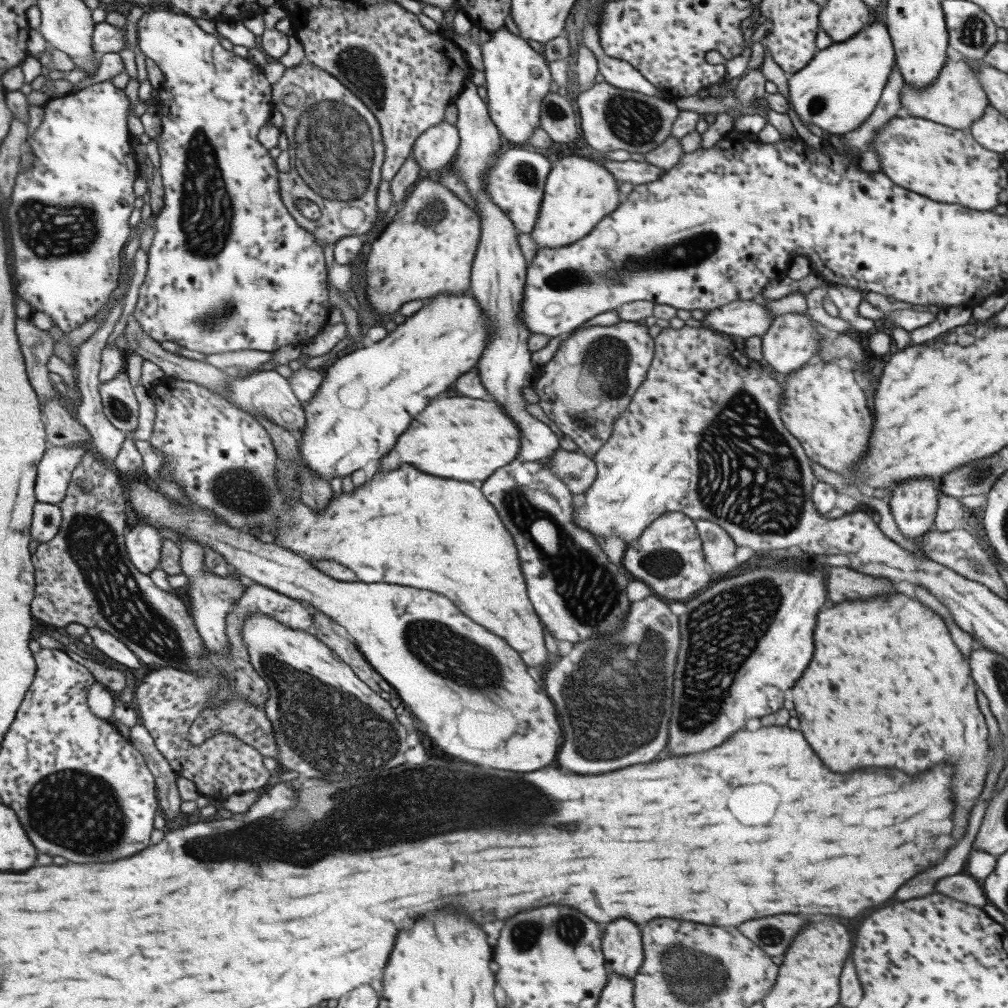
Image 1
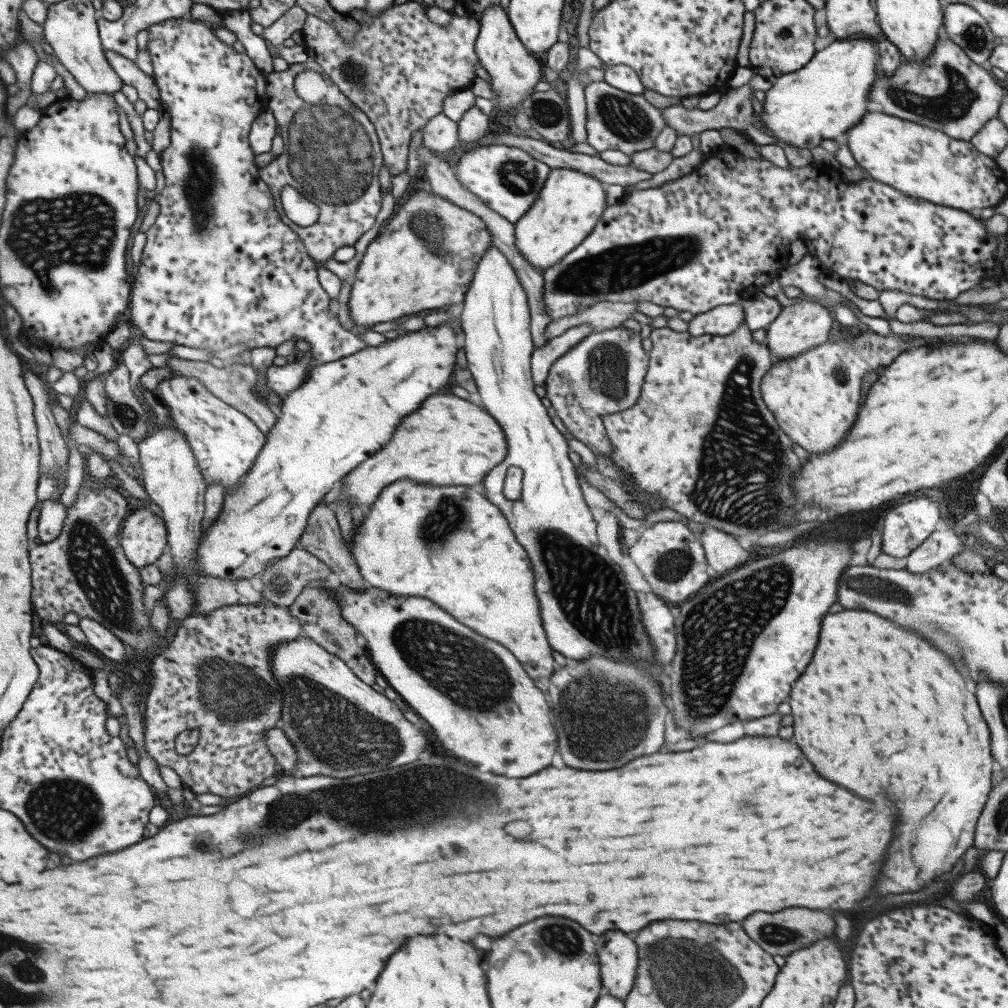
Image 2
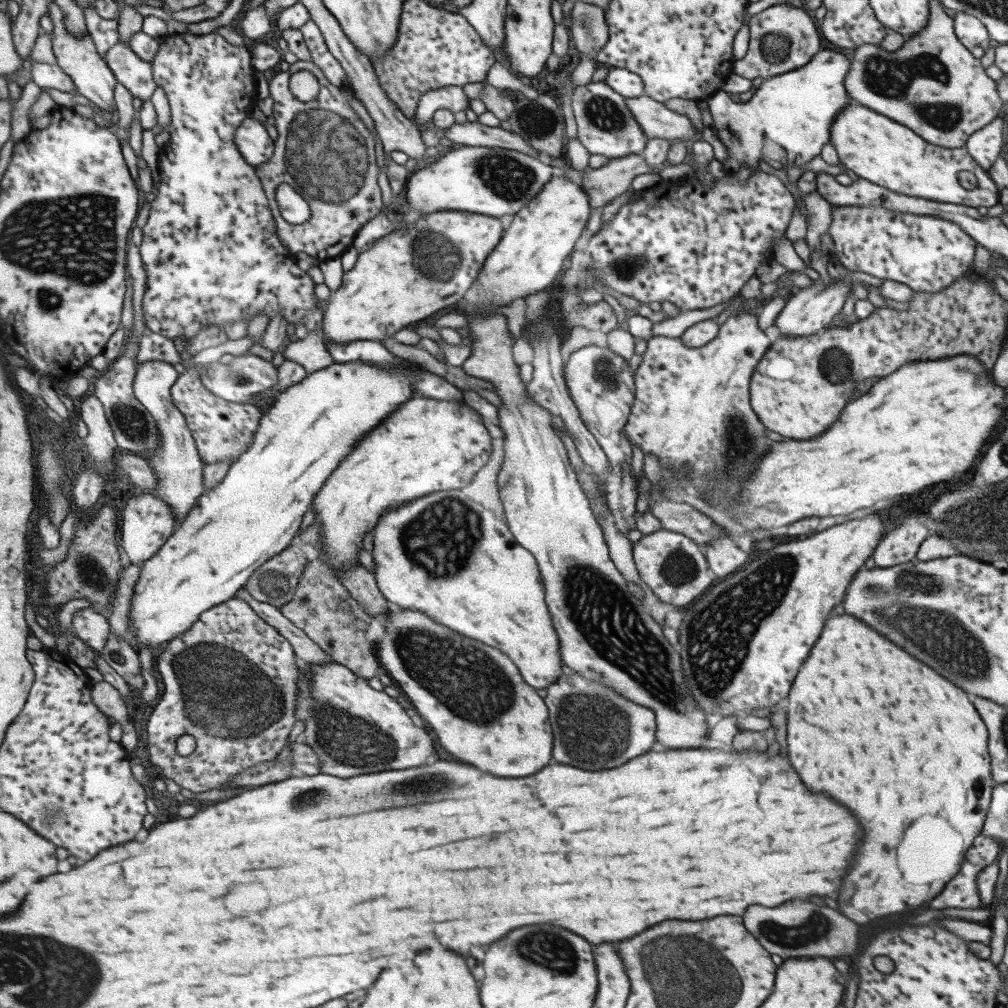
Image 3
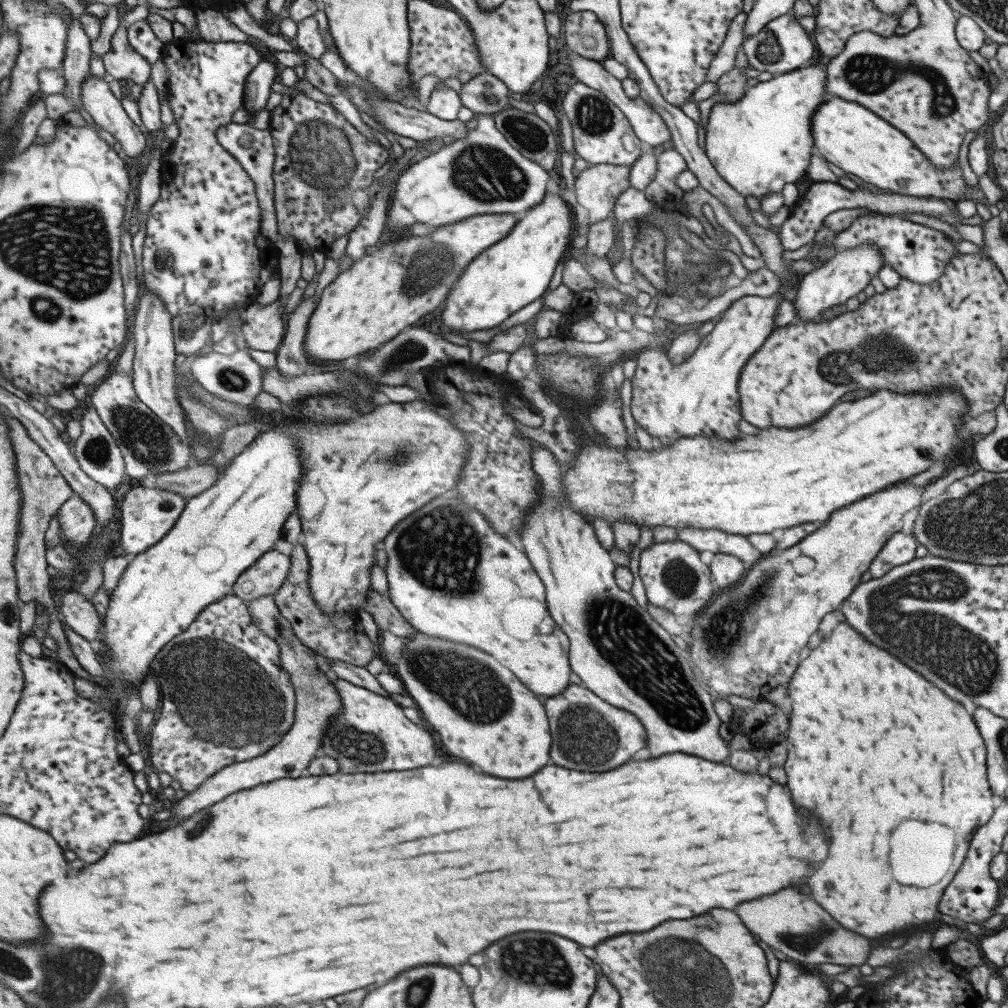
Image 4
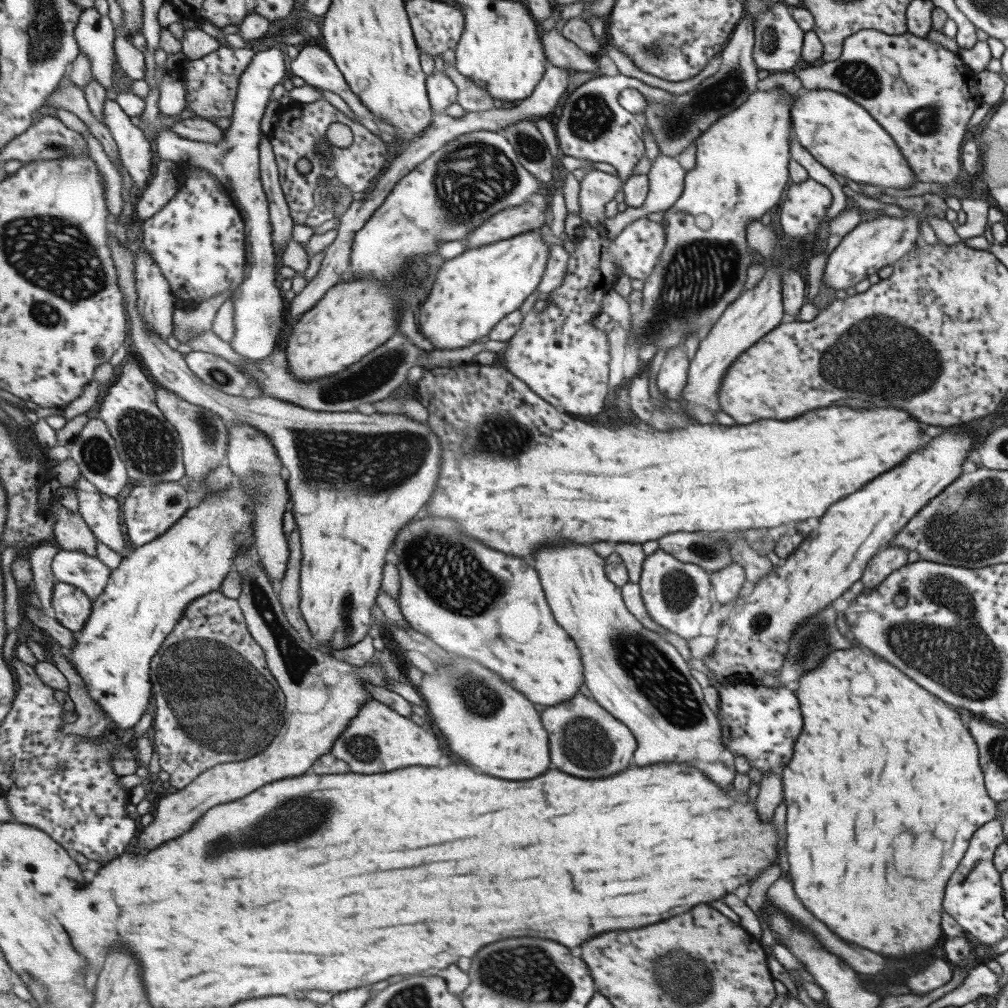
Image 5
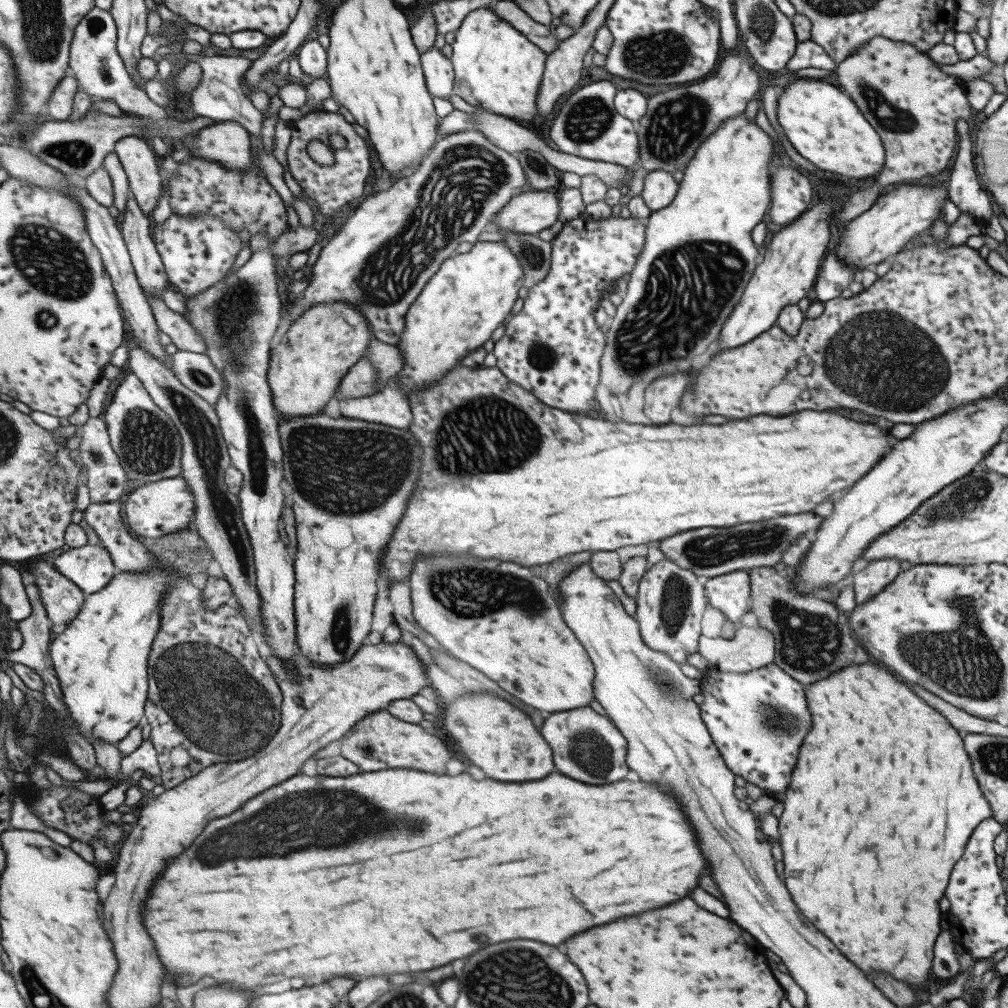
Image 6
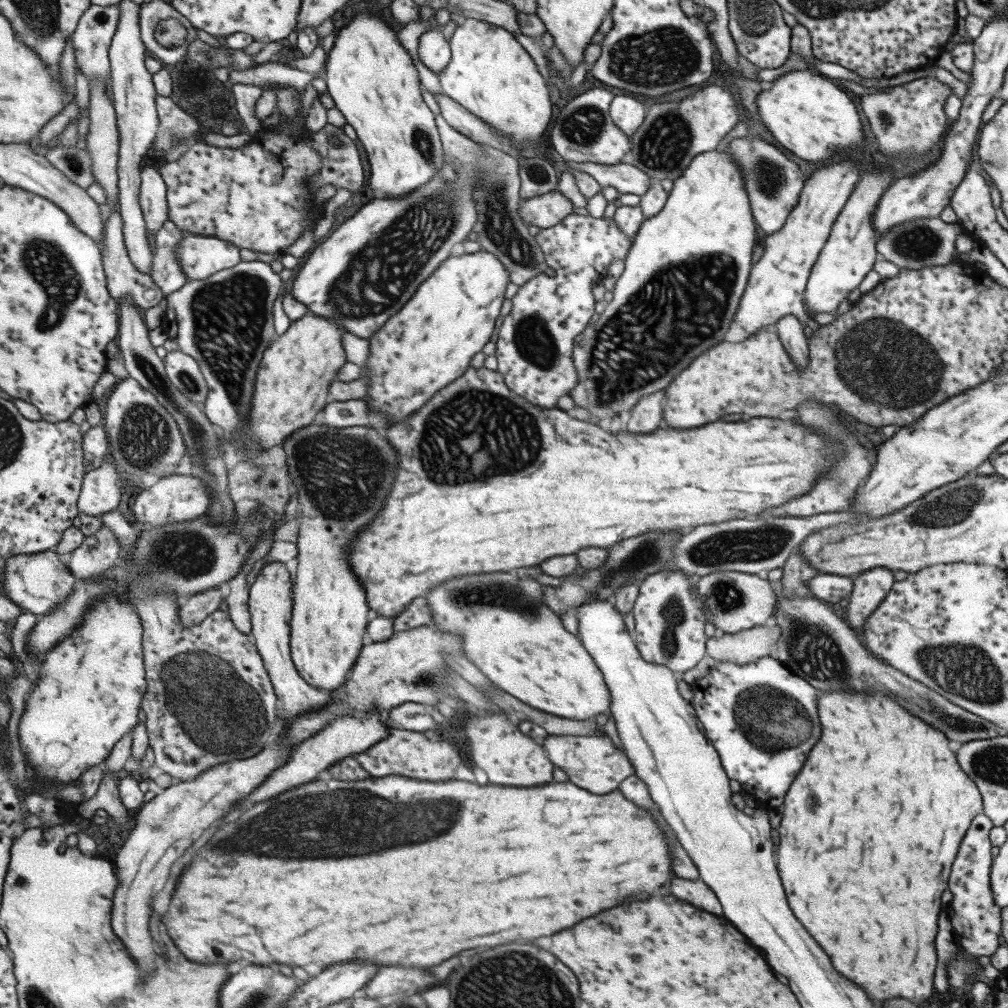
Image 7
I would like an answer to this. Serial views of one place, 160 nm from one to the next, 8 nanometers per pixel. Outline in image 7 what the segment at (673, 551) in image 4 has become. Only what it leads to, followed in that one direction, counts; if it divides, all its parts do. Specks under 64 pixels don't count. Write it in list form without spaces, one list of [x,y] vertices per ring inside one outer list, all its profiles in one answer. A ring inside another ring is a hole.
[[[663,570],[647,575],[639,582],[638,595],[630,611],[636,632],[633,644],[645,662],[669,668],[679,679],[706,656],[705,614],[693,601],[693,589],[682,571]]]

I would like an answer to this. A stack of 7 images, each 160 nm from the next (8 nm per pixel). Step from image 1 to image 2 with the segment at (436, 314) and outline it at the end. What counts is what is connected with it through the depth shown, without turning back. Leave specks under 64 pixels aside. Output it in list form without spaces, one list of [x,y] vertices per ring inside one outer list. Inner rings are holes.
[[[441,325],[436,327],[425,327],[418,331],[409,331],[408,333],[398,336],[396,339],[380,340],[379,346],[367,347],[357,354],[346,357],[345,359],[328,362],[327,364],[315,365],[311,369],[310,378],[305,381],[303,386],[299,386],[293,390],[283,401],[282,406],[278,409],[278,423],[275,428],[271,429],[271,433],[267,435],[267,444],[262,454],[259,455],[258,462],[250,471],[248,476],[244,476],[244,480],[238,486],[234,486],[232,490],[227,490],[225,506],[222,515],[210,526],[203,528],[202,543],[200,544],[198,553],[198,569],[206,575],[217,578],[241,580],[249,579],[259,572],[267,570],[267,567],[275,560],[279,560],[289,556],[295,550],[295,544],[301,541],[303,533],[308,527],[310,516],[314,508],[318,506],[318,502],[323,500],[323,496],[327,492],[333,490],[333,486],[337,482],[341,482],[343,478],[351,474],[367,459],[378,454],[380,450],[388,442],[393,439],[397,426],[403,422],[405,416],[413,414],[415,410],[419,410],[419,406],[433,394],[437,394],[445,384],[449,384],[451,376],[455,375],[457,366],[457,352],[463,348],[462,342],[459,341],[458,332],[450,325]]]

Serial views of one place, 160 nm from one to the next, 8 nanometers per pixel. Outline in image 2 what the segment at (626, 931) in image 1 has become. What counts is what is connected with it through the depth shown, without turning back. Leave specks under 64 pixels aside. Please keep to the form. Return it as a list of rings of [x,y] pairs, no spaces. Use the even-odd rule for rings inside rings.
[[[619,930],[595,936],[603,992],[623,1000],[634,985],[638,952],[631,938]]]

